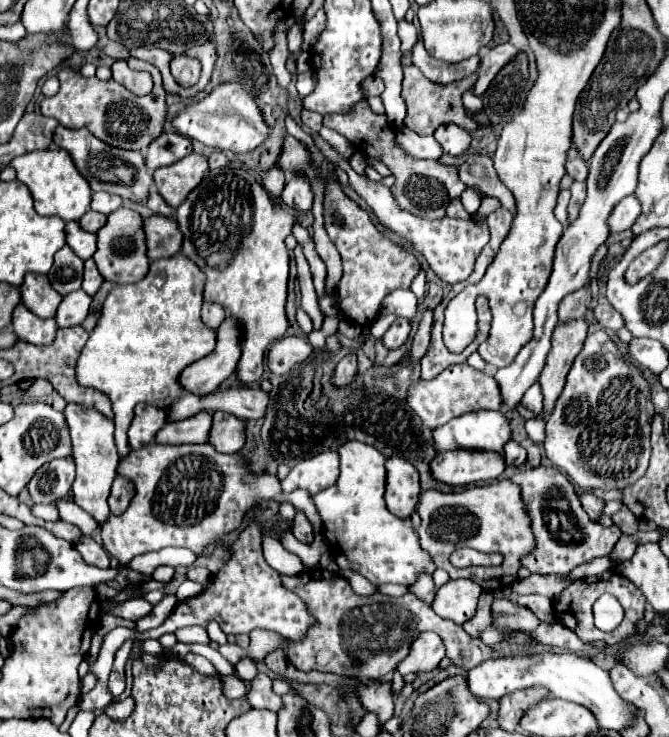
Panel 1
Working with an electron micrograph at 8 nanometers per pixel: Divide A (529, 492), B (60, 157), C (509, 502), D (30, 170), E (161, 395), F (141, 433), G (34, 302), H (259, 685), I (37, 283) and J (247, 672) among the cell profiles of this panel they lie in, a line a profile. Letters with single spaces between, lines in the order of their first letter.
A
B D
C
E
F
G I
H
J

